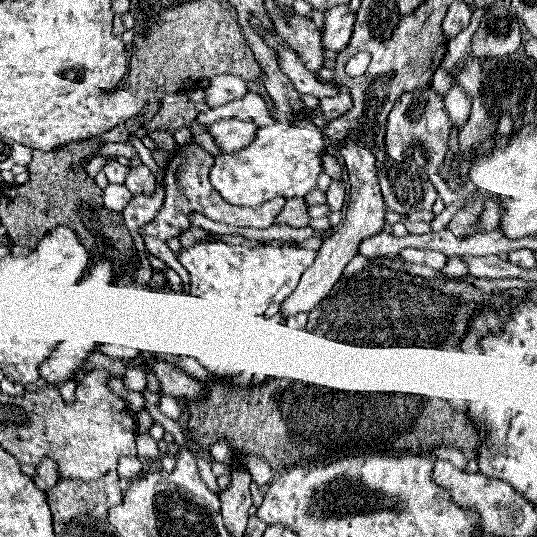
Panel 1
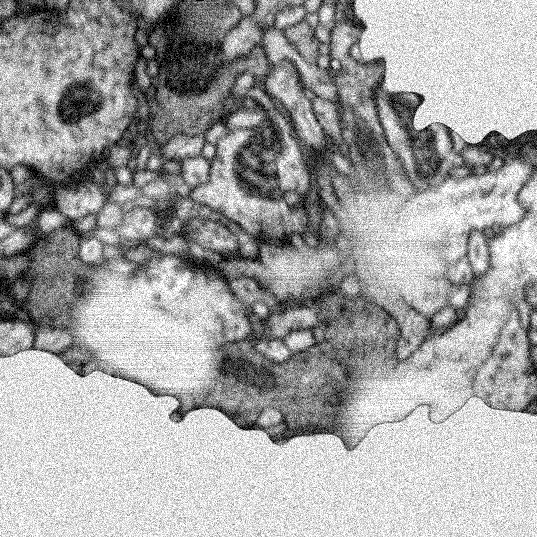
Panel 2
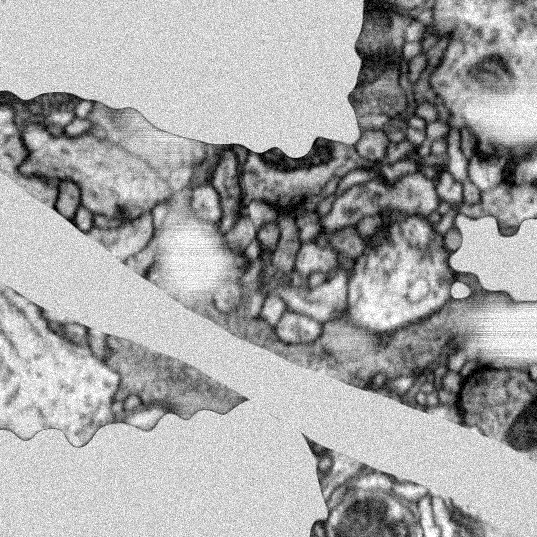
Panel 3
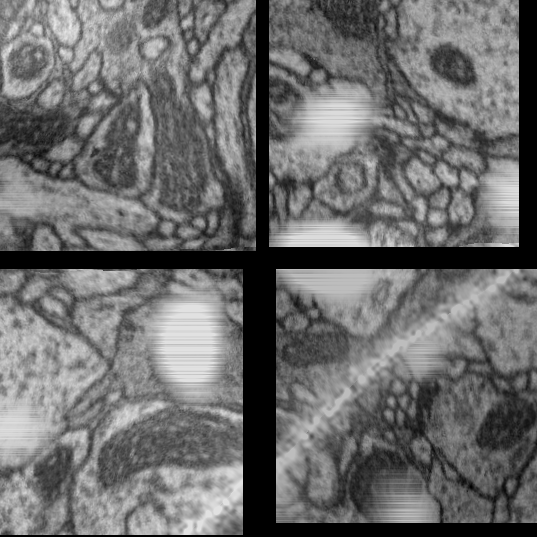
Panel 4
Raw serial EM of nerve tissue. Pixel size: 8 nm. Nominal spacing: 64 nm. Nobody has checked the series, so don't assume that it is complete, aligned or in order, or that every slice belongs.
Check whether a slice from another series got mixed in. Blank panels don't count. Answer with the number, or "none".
none

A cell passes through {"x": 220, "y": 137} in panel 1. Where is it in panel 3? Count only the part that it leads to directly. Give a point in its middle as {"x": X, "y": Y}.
{"x": 370, "y": 146}

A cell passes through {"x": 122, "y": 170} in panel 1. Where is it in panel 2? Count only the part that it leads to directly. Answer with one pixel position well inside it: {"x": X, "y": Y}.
{"x": 109, "y": 216}

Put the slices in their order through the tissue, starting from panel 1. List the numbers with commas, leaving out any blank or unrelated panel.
1, 4, 2, 3

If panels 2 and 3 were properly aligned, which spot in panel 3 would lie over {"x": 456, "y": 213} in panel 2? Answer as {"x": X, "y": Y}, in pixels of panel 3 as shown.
{"x": 89, "y": 168}

